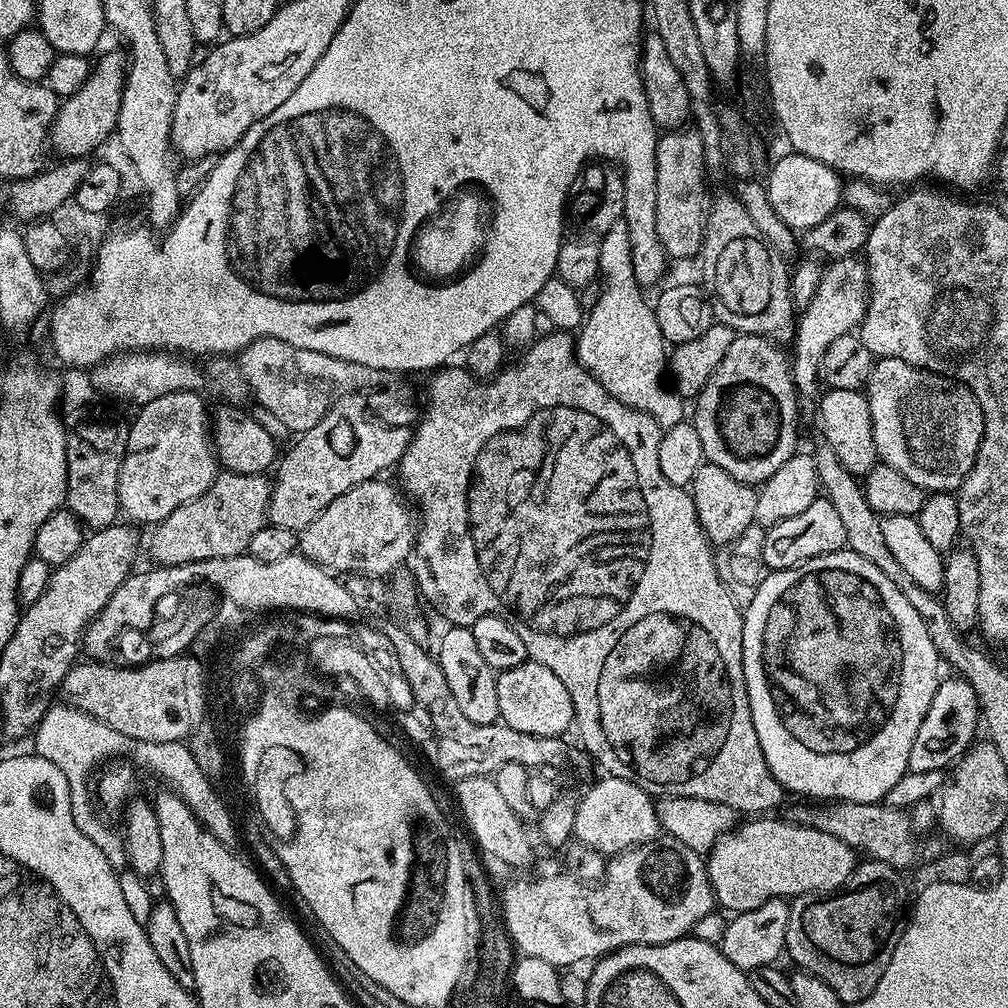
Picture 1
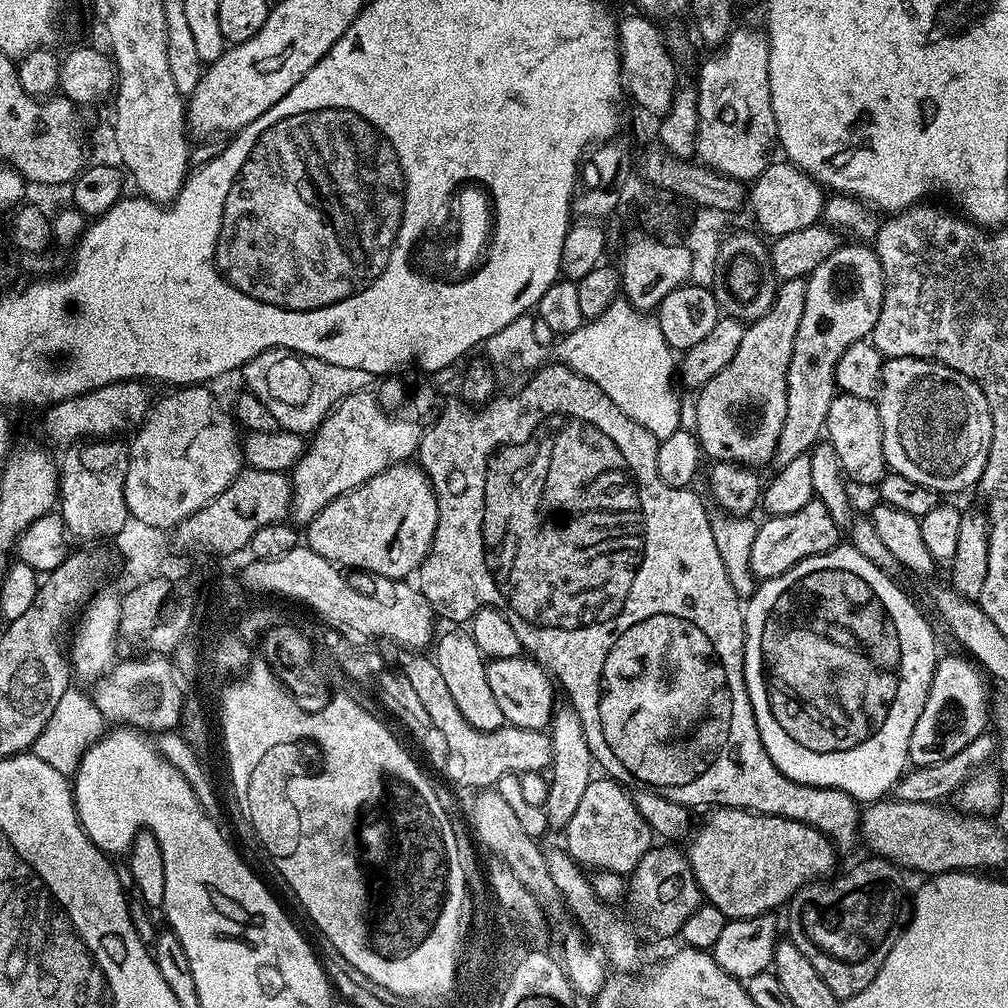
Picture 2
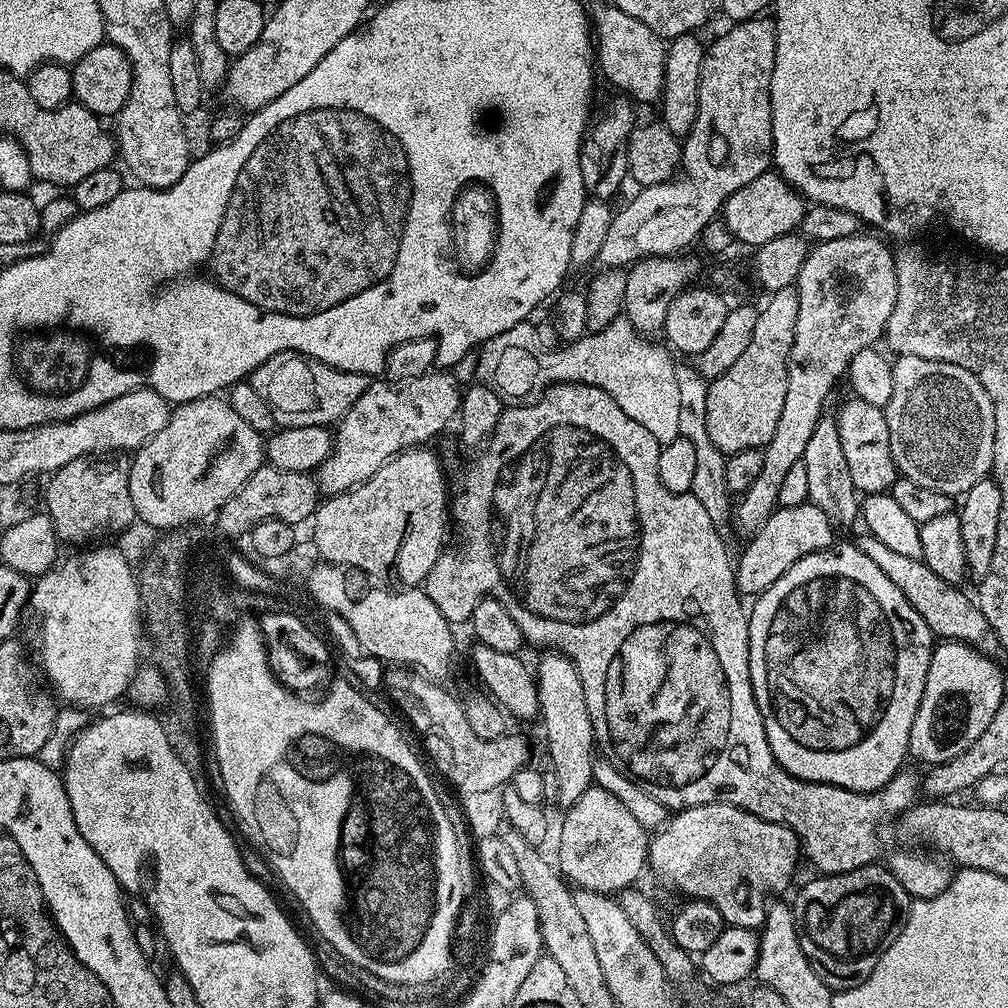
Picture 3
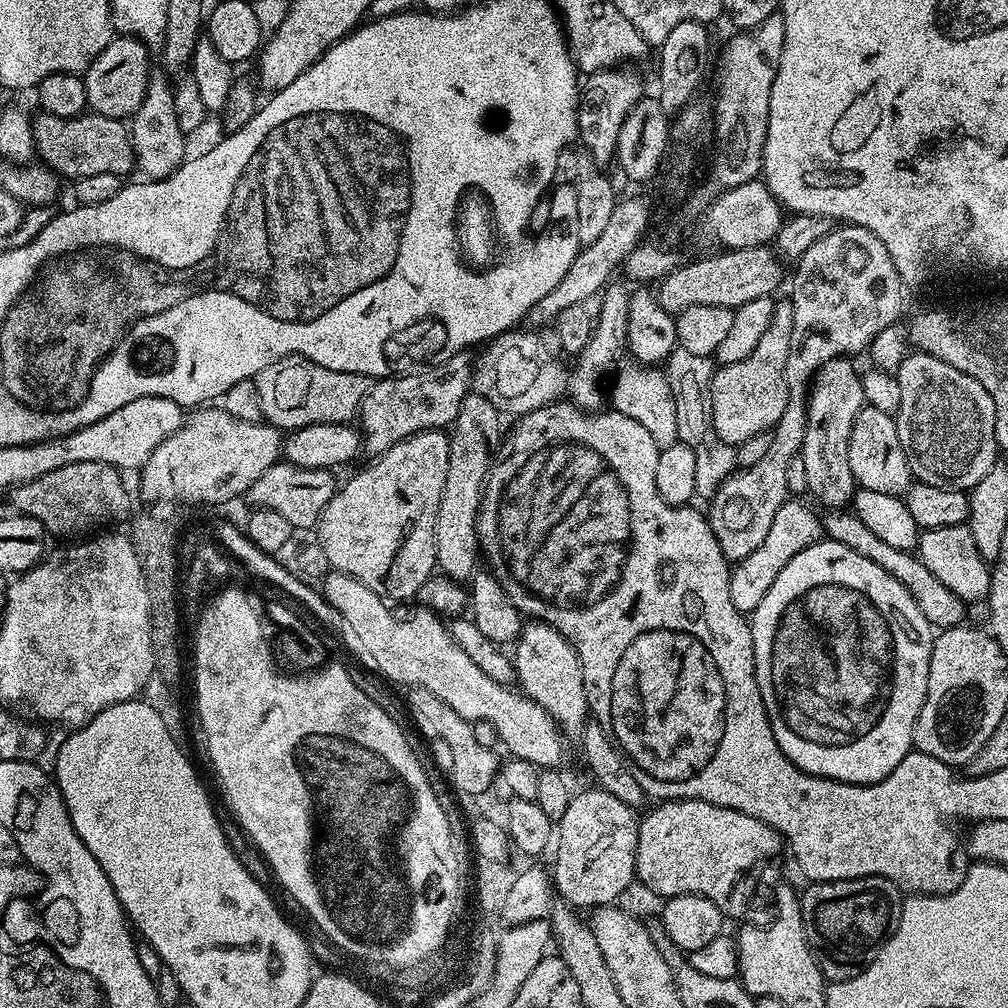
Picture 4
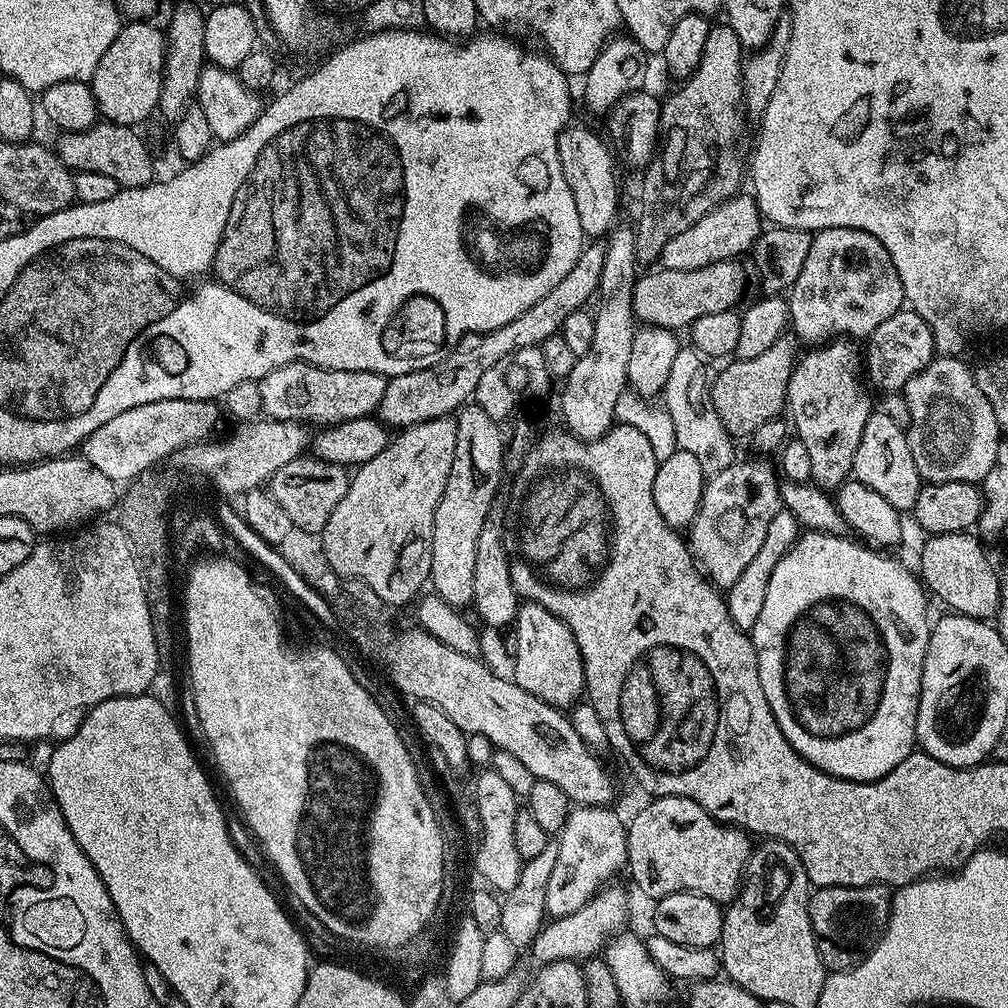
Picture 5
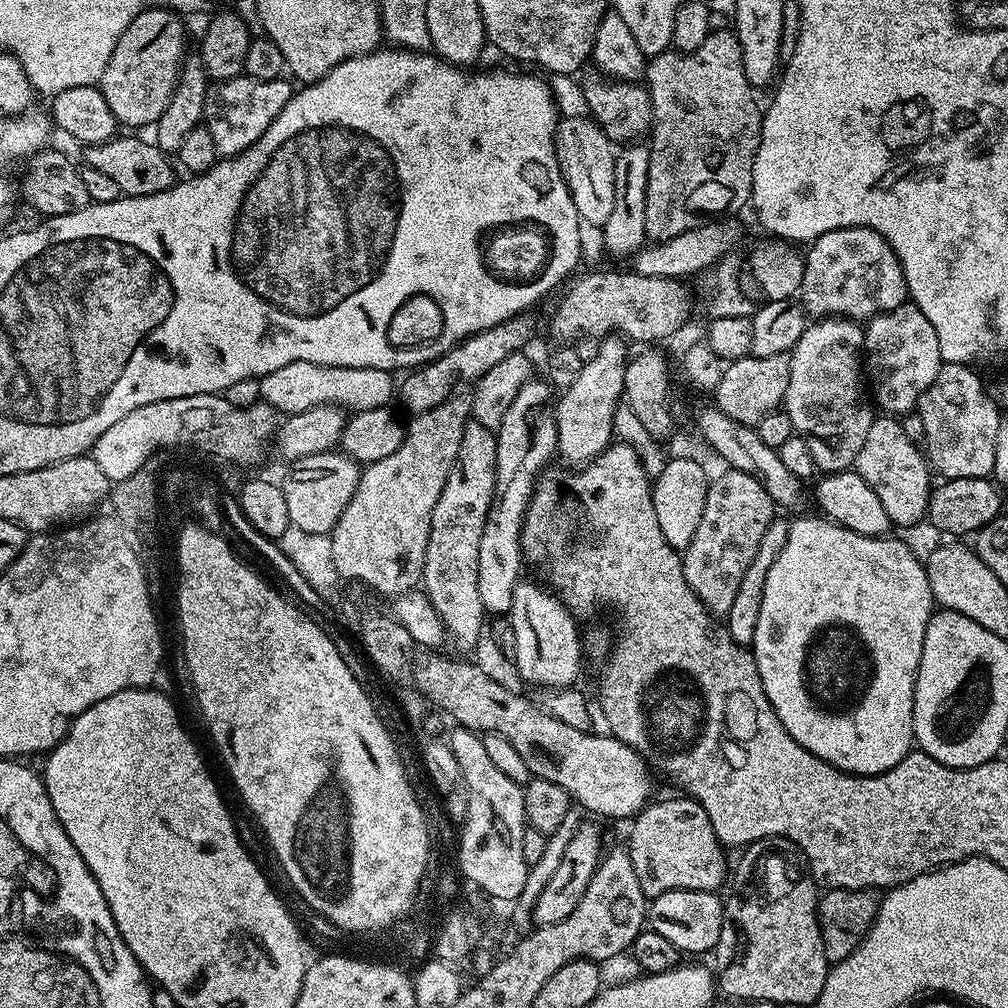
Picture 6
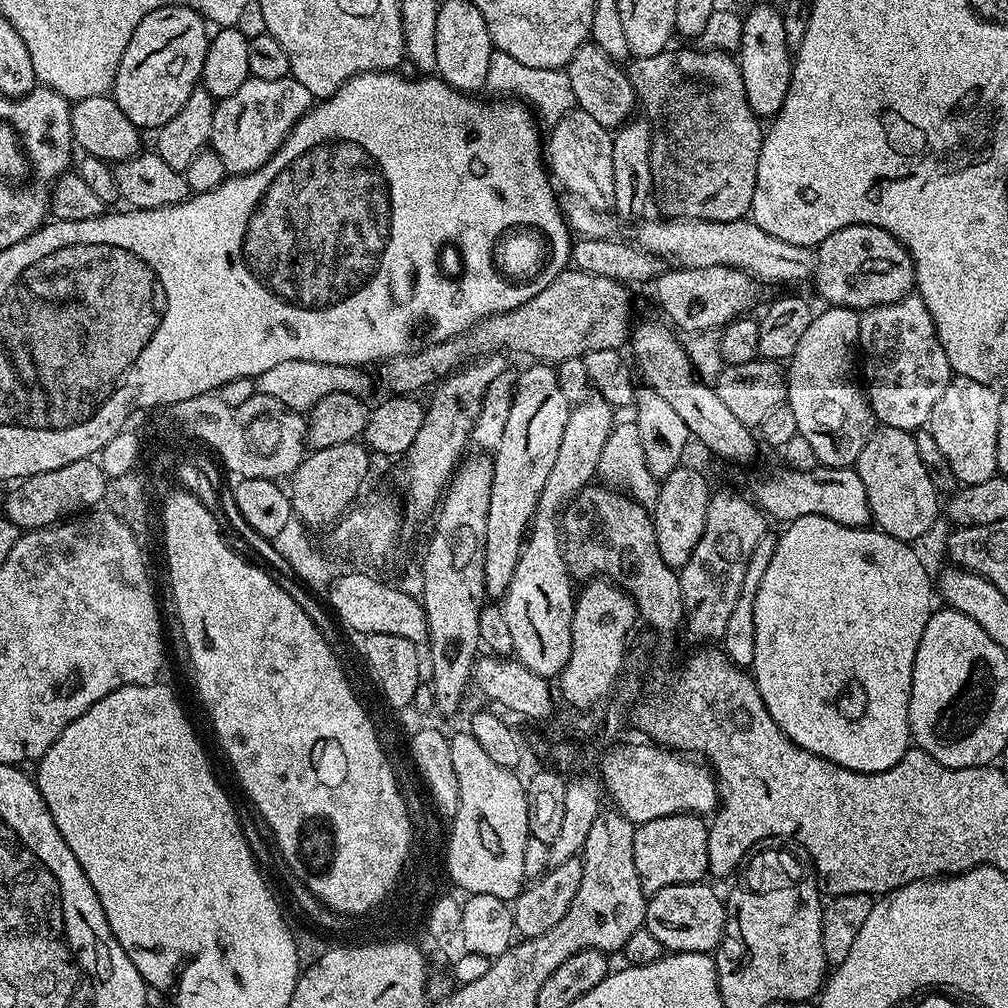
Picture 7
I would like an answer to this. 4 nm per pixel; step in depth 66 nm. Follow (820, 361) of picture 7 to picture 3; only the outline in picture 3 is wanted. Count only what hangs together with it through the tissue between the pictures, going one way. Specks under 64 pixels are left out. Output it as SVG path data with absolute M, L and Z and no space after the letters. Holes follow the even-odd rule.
M823 417L815 427L813 437L806 446L802 461L806 466L809 489L808 499L830 519L835 529L850 527L860 516L860 496L853 486L850 470L847 469L846 458L843 455L842 442L838 439L835 419Z

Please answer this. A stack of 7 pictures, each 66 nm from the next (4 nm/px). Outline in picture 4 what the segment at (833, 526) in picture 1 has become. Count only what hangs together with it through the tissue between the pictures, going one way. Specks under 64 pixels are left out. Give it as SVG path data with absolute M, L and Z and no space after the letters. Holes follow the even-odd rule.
M789 498L782 506L778 506L778 514L774 514L774 522L770 526L764 541L756 547L754 554L735 561L729 571L730 602L734 602L734 610L751 614L766 598L766 590L774 586L774 578L794 558L794 554L802 554L811 544L817 544L822 538L822 520L815 512L803 504L803 499Z

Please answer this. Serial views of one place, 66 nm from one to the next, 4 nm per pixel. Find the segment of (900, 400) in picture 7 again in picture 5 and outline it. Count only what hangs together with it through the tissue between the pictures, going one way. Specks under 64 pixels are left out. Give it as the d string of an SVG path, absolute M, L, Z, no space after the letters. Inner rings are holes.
M908 306L890 314L890 318L886 318L878 330L866 337L866 344L868 349L863 349L862 364L867 379L873 389L881 388L884 394L899 393L908 385L910 378L914 378L914 374L918 374L937 355L930 326Z

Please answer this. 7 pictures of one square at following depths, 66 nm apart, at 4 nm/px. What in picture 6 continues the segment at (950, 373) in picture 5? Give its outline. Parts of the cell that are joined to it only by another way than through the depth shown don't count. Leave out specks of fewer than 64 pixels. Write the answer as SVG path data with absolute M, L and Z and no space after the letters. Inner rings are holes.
M944 364L938 378L920 397L918 413L921 416L925 440L923 451L933 473L941 472L944 480L954 478L991 477L994 466L994 437L998 430L998 422L1002 419L1001 409L997 401L984 389L984 384L975 376L971 367L963 364Z

